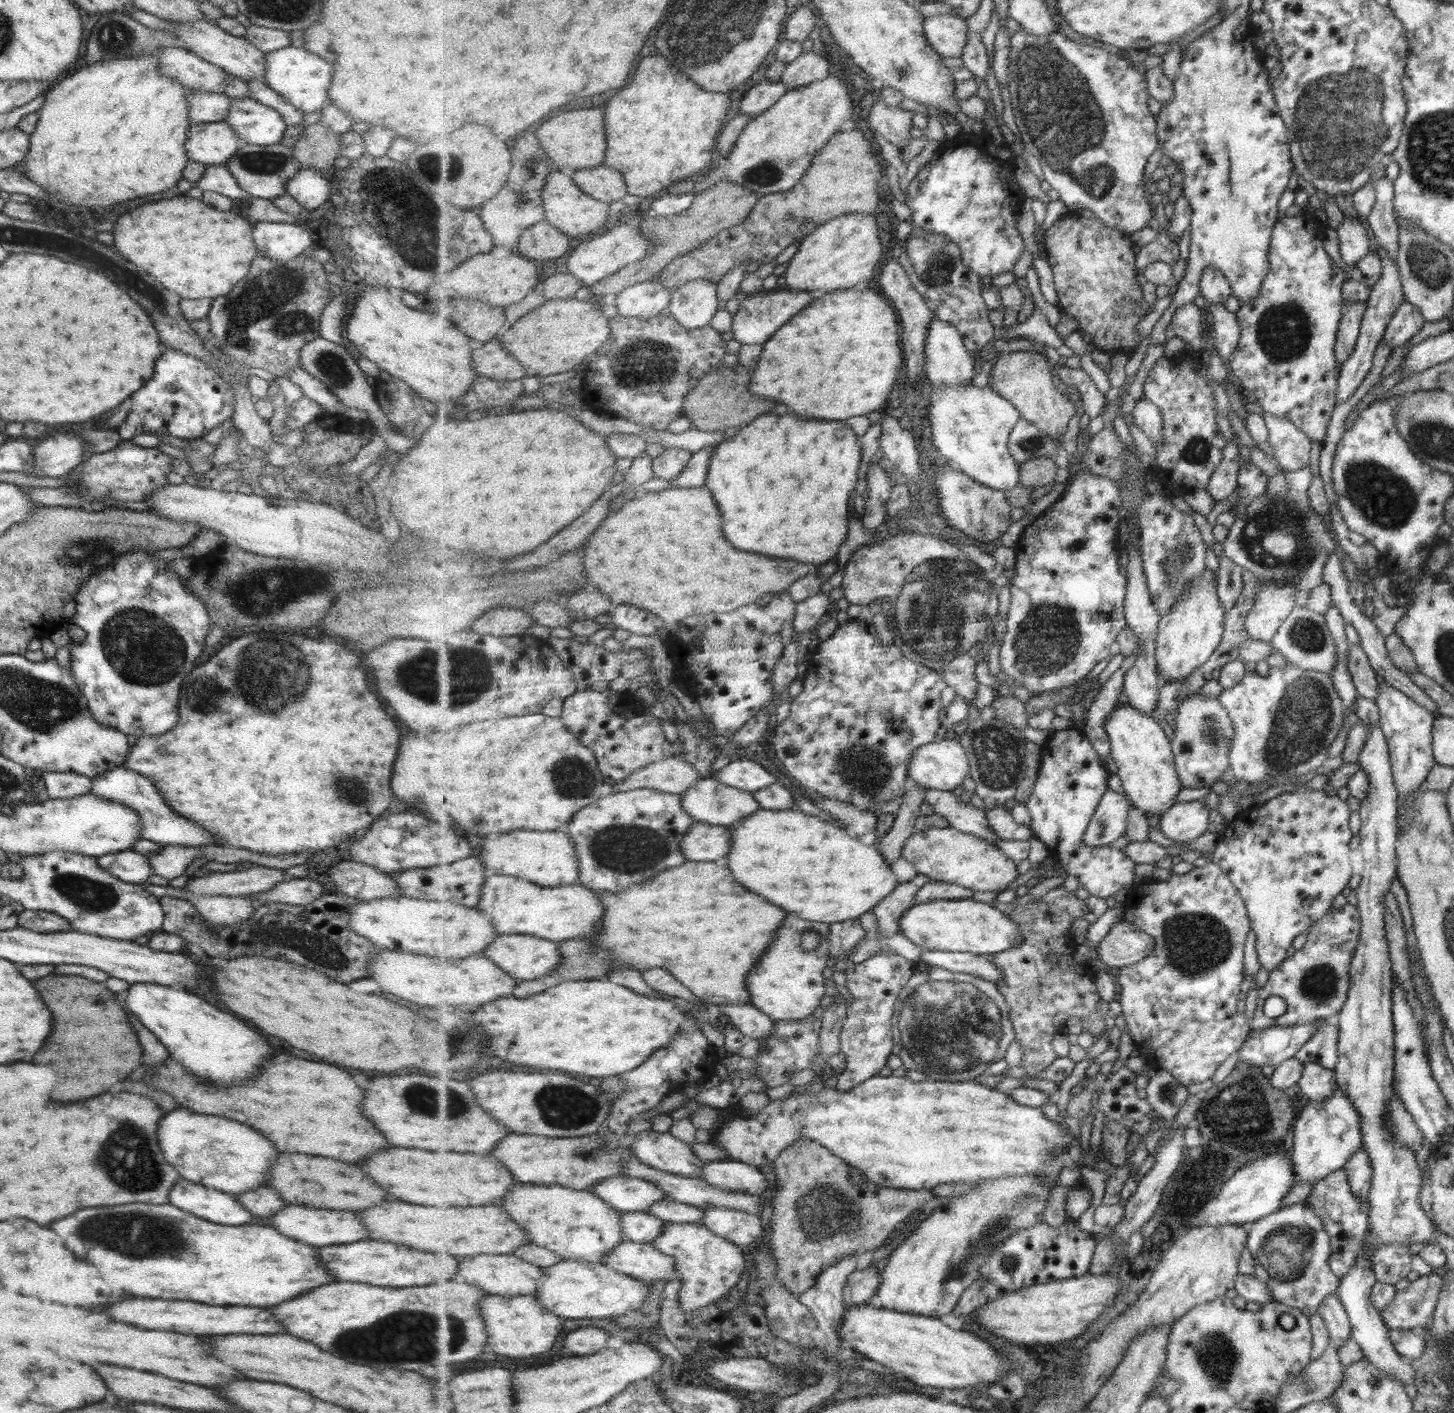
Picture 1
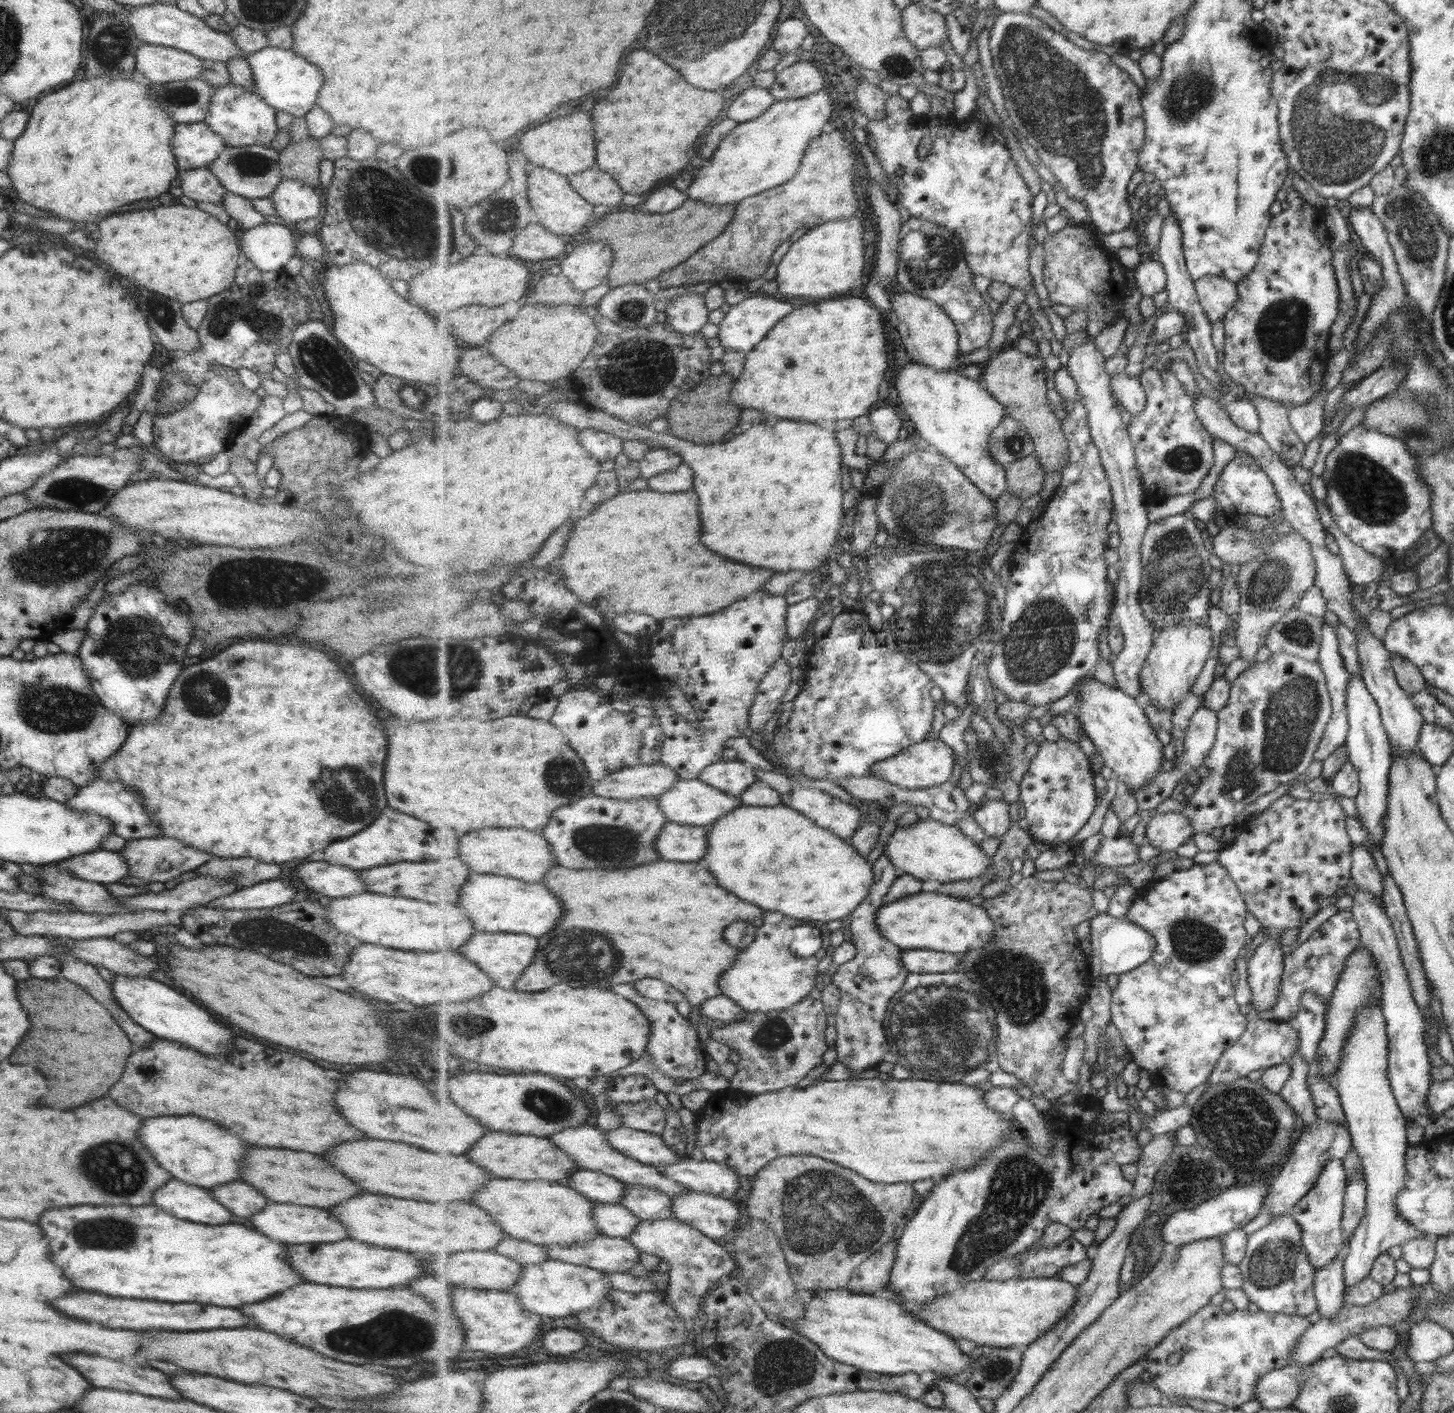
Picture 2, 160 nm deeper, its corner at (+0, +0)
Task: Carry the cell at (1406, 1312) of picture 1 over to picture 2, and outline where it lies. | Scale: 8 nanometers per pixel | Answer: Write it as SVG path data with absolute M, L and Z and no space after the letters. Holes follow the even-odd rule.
M1412 1285L1409 1288L1395 1289L1391 1293L1383 1293L1379 1298L1368 1302L1363 1306L1343 1305L1339 1308L1339 1312L1333 1318L1323 1318L1320 1315L1319 1320L1303 1332L1303 1336L1297 1338L1297 1344L1293 1346L1293 1354L1291 1365L1305 1366L1320 1358L1321 1354L1329 1348L1334 1348L1335 1345L1341 1343L1349 1337L1353 1337L1373 1326L1392 1327L1394 1323L1403 1322L1407 1318L1413 1306L1413 1291Z

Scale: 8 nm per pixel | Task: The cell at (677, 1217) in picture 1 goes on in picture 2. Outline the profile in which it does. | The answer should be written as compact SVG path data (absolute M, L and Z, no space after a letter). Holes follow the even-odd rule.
M626 1183L626 1195L620 1203L642 1220L674 1218L672 1198L667 1193L640 1184Z

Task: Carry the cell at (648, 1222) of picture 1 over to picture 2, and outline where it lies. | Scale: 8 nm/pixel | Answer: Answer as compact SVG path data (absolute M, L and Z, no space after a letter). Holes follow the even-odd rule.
M596 1201L593 1216L600 1232L610 1237L628 1238L642 1221L621 1203L611 1204Z

